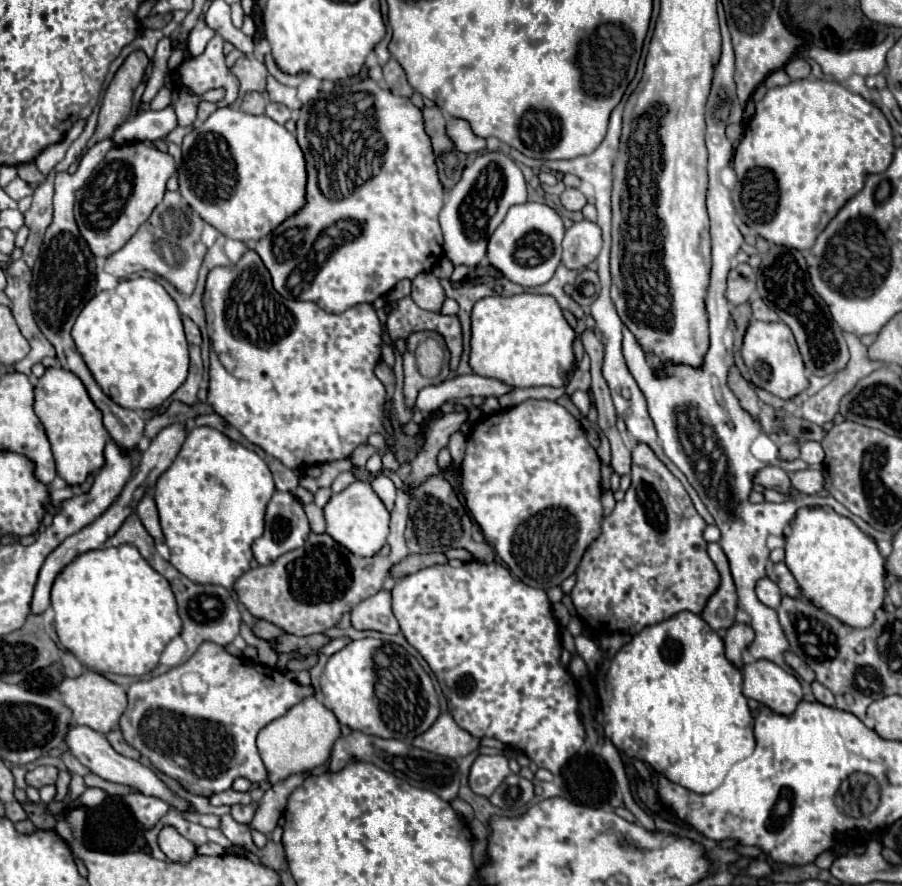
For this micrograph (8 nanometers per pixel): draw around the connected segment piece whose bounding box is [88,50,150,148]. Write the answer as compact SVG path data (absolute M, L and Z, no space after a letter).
M134 50L124 60L124 64L118 68L118 72L114 74L114 78L104 94L98 128L88 142L88 148L100 140L110 138L114 128L128 118L134 90L142 82L142 76L144 76L144 70L148 64L150 64L150 58L142 50Z

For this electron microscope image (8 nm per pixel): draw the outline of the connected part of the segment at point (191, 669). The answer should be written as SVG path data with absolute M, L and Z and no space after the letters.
M206 642L188 662L166 674L130 684L126 694L128 706L120 718L120 732L126 744L134 746L140 734L140 754L148 758L154 768L178 780L190 794L210 798L212 794L228 790L236 778L246 778L250 782L264 782L268 778L256 748L256 734L268 722L284 716L302 698L312 696L314 690L312 686L300 686L276 668L232 656L224 650L224 646Z

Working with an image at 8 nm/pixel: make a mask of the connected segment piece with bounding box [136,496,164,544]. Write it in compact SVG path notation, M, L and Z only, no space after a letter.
M144 496L144 498L138 502L136 514L138 514L138 518L142 520L142 524L146 526L146 530L154 536L156 544L162 542L164 536L162 536L162 530L160 530L158 510L156 510L156 504L154 504L154 498L152 498L152 496Z

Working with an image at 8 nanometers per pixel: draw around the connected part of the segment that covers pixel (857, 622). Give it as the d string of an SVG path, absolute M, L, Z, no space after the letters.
M800 508L786 536L786 566L802 594L842 624L868 628L884 604L884 558L868 534L832 508Z

